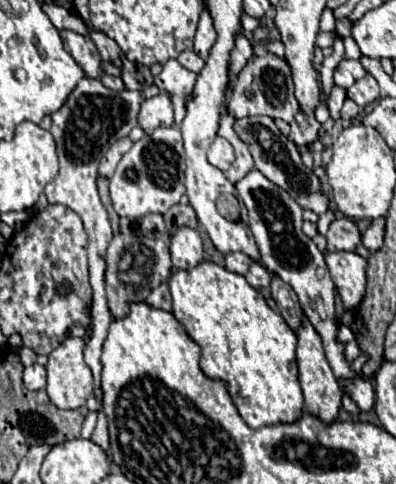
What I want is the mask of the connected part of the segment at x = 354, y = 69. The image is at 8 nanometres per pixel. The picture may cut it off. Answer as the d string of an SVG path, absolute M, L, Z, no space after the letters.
M343 59L339 63L339 67L335 69L335 85L343 87L343 89L349 89L357 79L361 79L365 75L367 75L367 71L361 65L361 61L347 61L347 59Z

